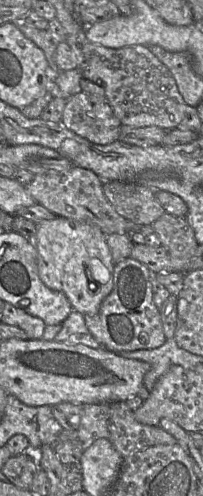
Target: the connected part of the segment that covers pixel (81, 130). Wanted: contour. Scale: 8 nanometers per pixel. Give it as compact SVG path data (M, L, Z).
M84 91L66 100L61 123L88 141L102 145L117 141L122 125L105 98Z

